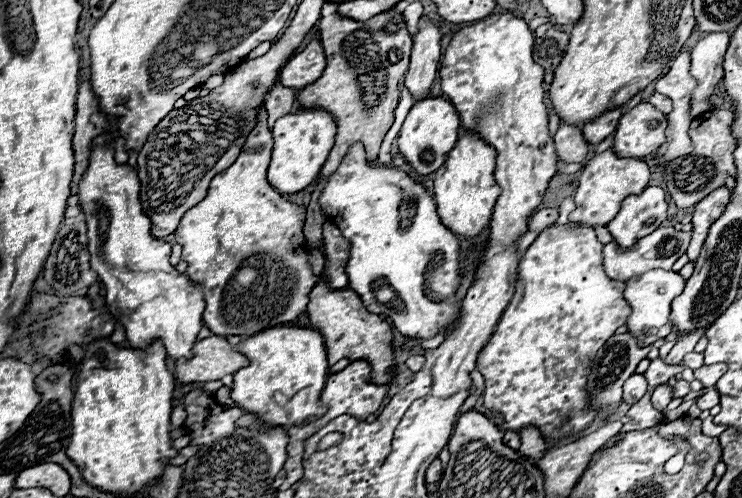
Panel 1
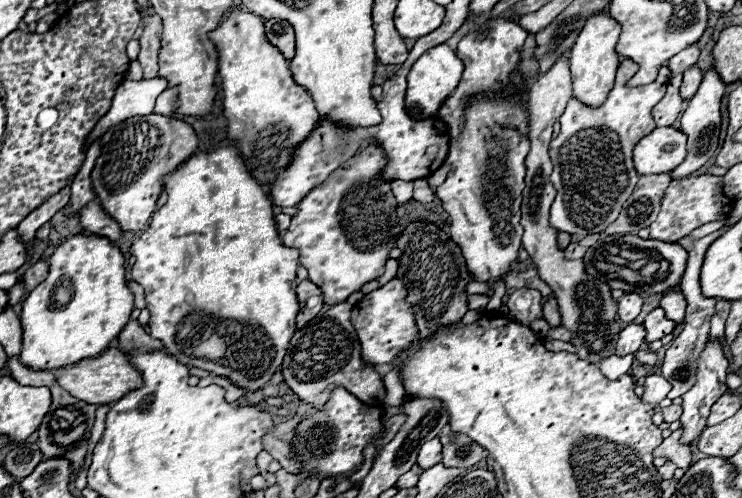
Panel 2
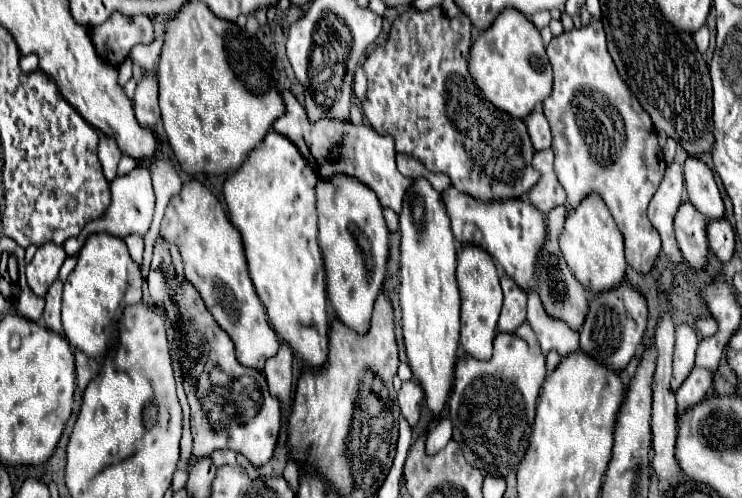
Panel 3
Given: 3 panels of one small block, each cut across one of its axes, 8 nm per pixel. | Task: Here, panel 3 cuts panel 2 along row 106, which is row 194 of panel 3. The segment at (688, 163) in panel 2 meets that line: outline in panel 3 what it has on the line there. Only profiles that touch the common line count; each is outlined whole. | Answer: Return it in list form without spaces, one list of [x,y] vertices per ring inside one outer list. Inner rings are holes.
[[[690,156],[684,164],[684,184],[692,206],[708,220],[724,218],[724,202],[712,170],[698,158]]]

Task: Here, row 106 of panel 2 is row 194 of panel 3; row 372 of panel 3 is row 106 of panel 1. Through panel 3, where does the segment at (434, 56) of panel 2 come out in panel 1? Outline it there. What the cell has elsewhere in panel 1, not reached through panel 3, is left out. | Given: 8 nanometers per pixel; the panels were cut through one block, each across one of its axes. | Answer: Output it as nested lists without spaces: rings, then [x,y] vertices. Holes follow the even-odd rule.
[[[424,98],[416,102],[408,112],[398,136],[398,150],[418,174],[432,174],[446,162],[448,152],[458,142],[458,130],[460,130],[460,116],[448,100]],[[428,154],[432,154],[432,160],[426,160]]]

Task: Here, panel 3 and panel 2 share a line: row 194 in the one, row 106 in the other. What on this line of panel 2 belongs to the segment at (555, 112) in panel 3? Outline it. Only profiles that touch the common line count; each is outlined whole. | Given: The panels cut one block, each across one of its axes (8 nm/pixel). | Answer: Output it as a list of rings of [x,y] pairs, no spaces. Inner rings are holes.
[[[624,60],[618,66],[616,84],[600,108],[590,108],[572,98],[560,116],[560,134],[550,142],[550,158],[554,164],[550,180],[558,190],[550,210],[550,224],[556,230],[582,236],[604,232],[618,218],[622,204],[632,194],[638,182],[632,150],[638,140],[656,128],[650,110],[664,96],[670,78],[670,70],[662,66],[652,84],[630,88],[626,82],[636,70],[638,66],[632,60]]]

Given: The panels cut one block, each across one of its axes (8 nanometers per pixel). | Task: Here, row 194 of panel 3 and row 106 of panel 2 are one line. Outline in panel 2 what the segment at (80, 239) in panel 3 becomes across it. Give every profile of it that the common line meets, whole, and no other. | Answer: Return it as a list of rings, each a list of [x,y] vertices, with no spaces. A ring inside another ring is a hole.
[[[152,78],[152,80],[140,80],[140,82],[124,80],[116,90],[112,108],[108,110],[108,114],[104,114],[104,118],[100,118],[100,122],[94,126],[92,134],[88,134],[86,148],[94,140],[98,140],[106,130],[110,130],[114,124],[120,124],[132,116],[152,114],[154,102],[166,90],[166,86],[168,86],[168,82],[164,78]]]

